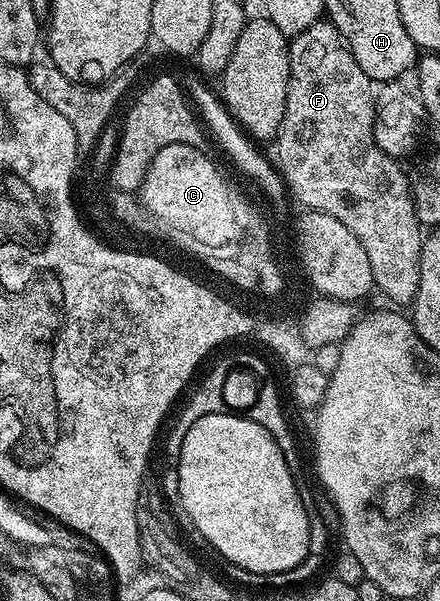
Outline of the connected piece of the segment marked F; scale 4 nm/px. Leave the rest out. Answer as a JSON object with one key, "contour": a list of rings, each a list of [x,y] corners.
{"contour":[[[331,21],[315,23],[310,25],[310,29],[291,36],[288,44],[288,56],[290,57],[290,81],[288,82],[288,92],[286,93],[286,113],[282,113],[282,125],[276,130],[274,140],[274,146],[276,146],[274,163],[284,179],[287,193],[295,202],[297,199],[301,203],[301,208],[309,211],[321,211],[330,217],[338,217],[338,221],[342,221],[342,225],[346,225],[346,229],[350,229],[350,233],[354,233],[354,237],[358,237],[358,241],[362,241],[362,249],[366,249],[366,257],[370,261],[370,273],[372,274],[375,290],[377,292],[381,291],[392,302],[389,304],[400,305],[396,303],[404,303],[404,305],[410,305],[418,293],[422,225],[414,213],[414,201],[412,200],[409,176],[407,174],[404,176],[403,169],[399,167],[401,164],[395,158],[384,153],[379,148],[379,145],[375,143],[377,92],[374,90],[374,81],[370,77],[366,77],[366,73],[362,73],[362,69],[358,66],[358,61],[354,61],[346,41],[338,33],[338,29]]]}

